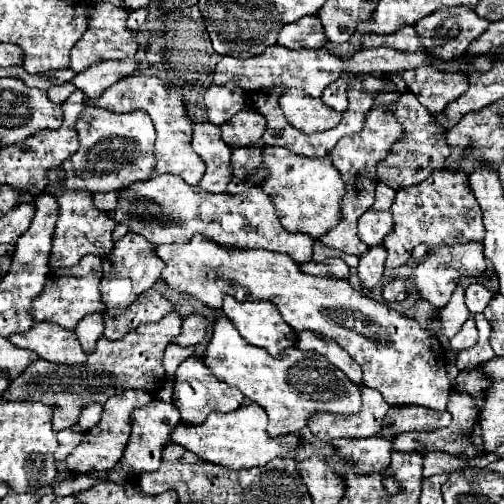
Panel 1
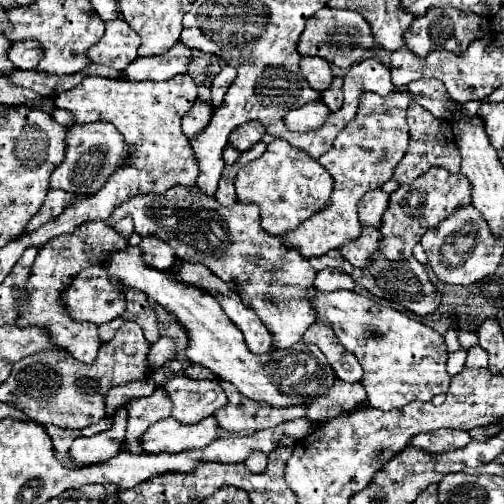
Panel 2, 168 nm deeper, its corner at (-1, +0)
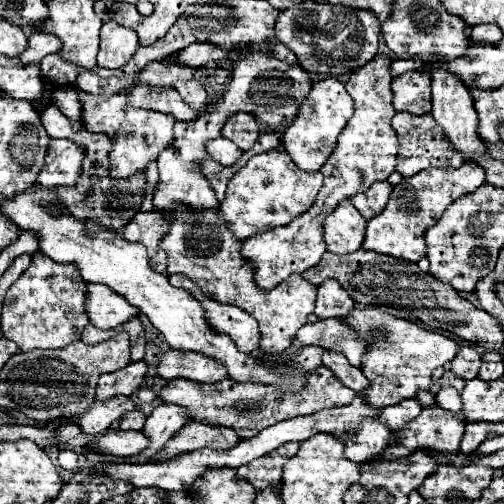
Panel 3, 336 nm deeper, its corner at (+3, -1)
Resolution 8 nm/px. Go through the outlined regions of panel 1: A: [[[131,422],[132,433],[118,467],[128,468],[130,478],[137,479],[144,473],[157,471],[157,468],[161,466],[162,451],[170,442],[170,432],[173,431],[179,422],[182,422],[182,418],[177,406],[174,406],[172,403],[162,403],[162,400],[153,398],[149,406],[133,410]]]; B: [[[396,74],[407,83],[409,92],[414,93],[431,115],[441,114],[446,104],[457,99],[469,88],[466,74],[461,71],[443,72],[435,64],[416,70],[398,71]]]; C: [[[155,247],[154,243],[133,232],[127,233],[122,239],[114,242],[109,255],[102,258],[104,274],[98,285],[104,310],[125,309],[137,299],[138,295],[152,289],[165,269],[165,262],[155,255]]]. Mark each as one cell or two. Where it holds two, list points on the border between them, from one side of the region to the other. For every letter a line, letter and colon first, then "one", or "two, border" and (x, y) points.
A: one
B: one
C: one

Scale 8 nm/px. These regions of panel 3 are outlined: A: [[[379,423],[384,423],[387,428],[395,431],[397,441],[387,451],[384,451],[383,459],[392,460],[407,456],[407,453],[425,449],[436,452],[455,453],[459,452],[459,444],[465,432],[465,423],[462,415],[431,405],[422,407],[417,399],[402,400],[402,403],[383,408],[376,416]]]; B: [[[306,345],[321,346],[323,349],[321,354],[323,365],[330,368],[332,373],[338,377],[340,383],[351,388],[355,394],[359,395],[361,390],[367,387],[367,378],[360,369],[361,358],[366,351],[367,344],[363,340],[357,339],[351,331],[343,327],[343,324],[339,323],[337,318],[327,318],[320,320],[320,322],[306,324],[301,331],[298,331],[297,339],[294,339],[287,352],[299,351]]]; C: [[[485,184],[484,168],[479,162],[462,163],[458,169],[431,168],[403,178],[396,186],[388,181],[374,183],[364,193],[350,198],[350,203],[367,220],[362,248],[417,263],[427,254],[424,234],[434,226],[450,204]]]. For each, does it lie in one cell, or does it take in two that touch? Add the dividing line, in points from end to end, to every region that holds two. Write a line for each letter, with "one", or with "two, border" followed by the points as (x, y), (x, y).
A: two, border (423, 407), (400, 430), (395, 431)
B: two, border (323, 349), (328, 348), (340, 351), (351, 363), (359, 367)
C: two, border (393, 187), (383, 208), (367, 221)

